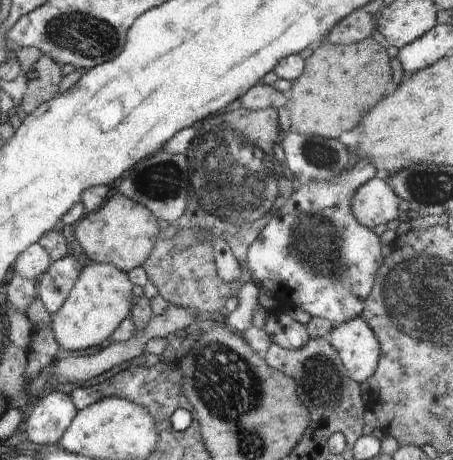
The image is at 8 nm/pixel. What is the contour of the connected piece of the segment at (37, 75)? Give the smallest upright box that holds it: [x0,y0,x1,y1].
[19,55,63,115]

